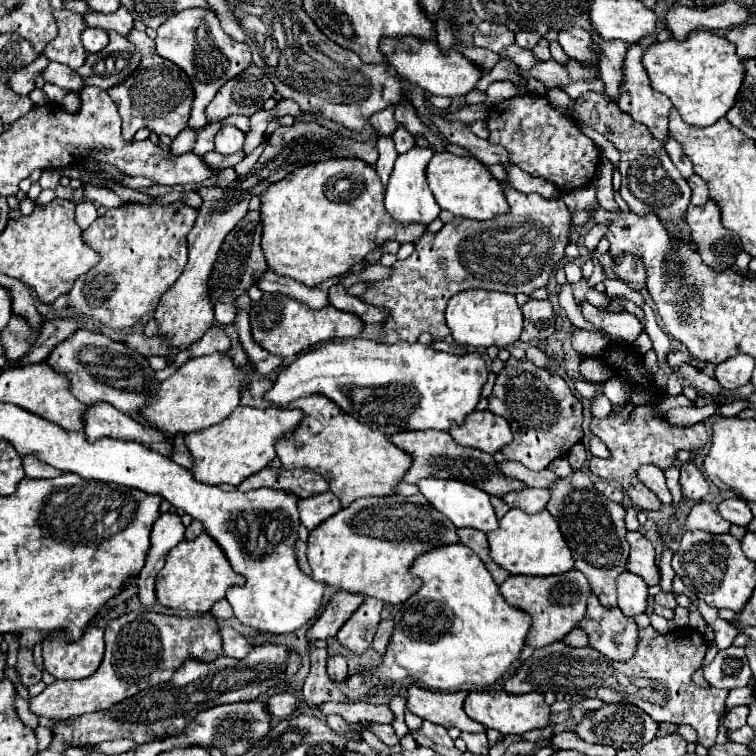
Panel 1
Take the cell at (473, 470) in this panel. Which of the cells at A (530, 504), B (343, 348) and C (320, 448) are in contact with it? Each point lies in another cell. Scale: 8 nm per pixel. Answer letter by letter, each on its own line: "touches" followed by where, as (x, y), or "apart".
A: touches (512, 490)
B: touches (418, 430)
C: touches (404, 452)

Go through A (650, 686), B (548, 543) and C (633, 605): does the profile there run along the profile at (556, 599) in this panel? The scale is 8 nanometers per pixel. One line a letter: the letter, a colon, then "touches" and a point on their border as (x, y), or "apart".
A: touches (547, 645)
B: touches (542, 575)
C: apart

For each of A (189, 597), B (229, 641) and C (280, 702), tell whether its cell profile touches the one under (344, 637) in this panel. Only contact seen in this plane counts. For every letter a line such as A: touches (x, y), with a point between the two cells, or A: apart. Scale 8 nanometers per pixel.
A: apart
B: apart
C: apart

